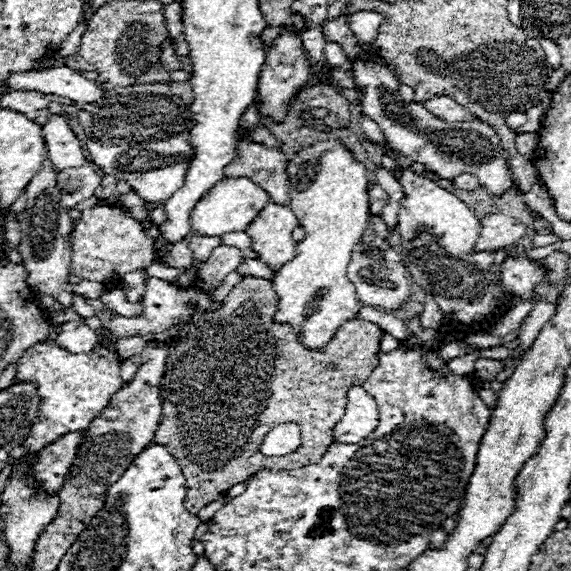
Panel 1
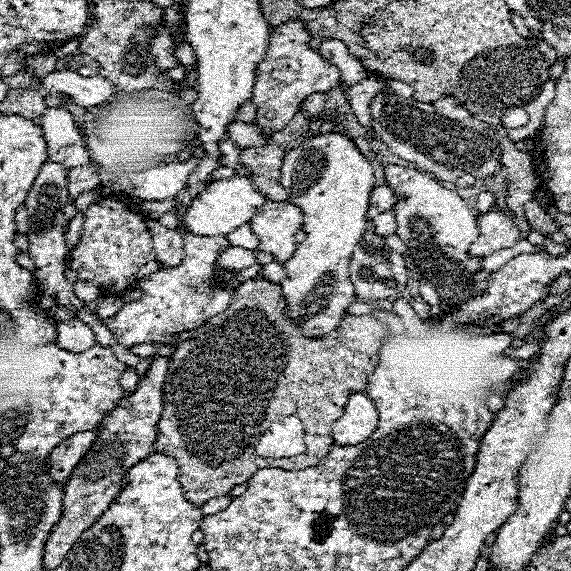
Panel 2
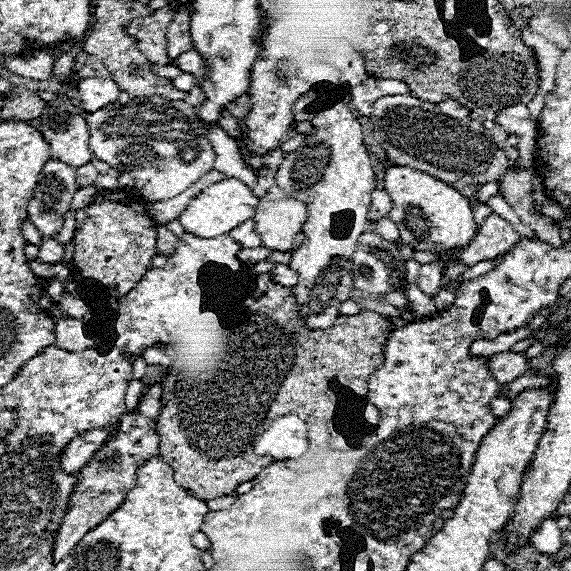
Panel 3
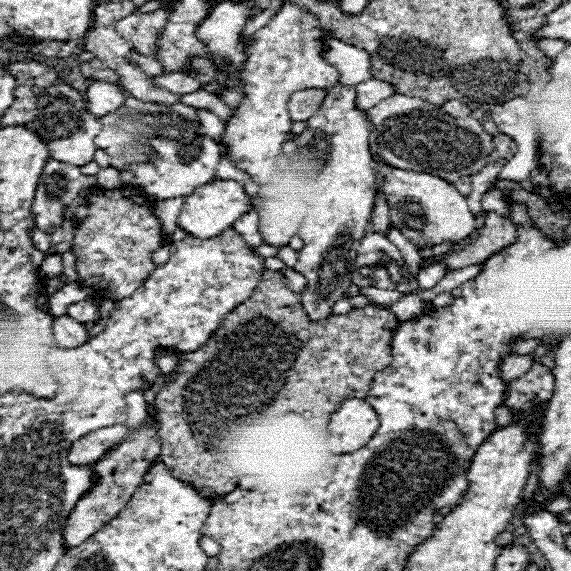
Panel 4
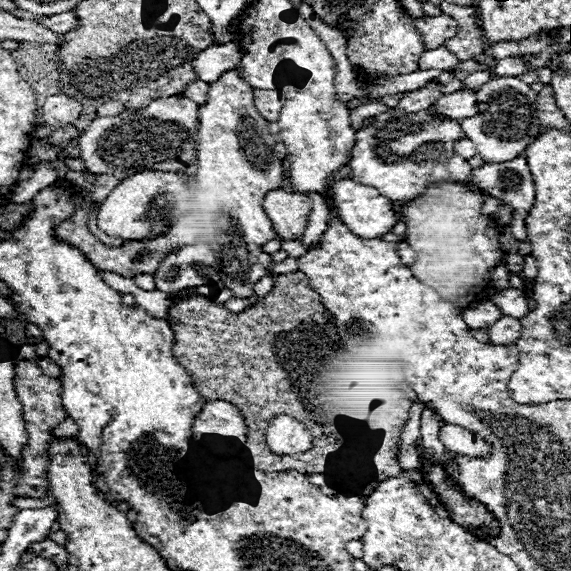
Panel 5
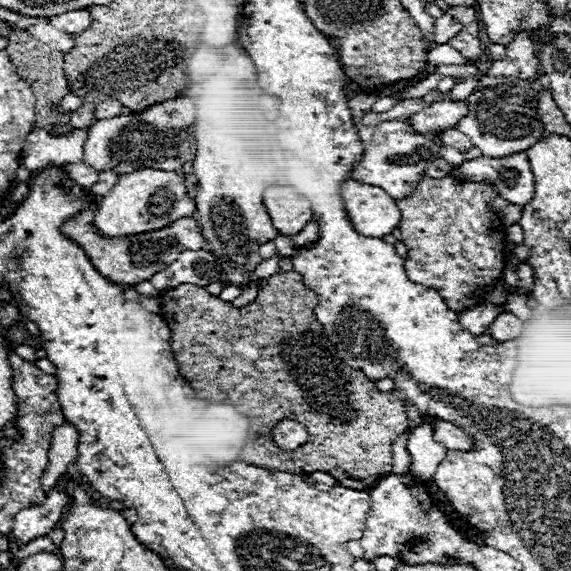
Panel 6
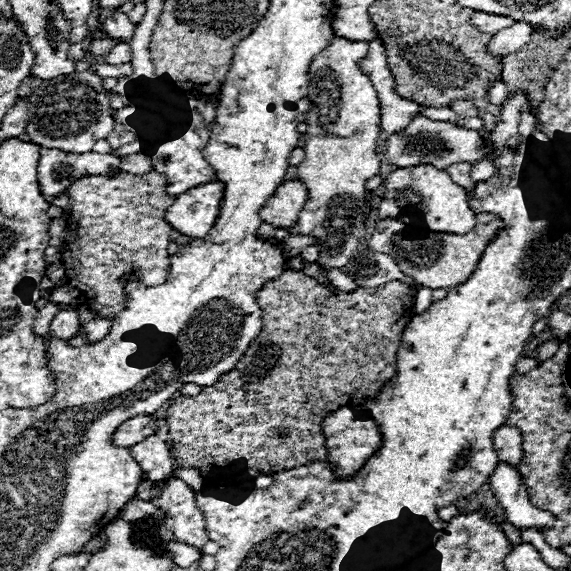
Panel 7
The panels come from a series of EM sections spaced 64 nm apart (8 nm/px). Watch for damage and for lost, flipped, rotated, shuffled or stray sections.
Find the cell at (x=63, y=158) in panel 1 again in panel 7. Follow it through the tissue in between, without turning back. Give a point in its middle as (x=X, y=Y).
(x=71, y=113)

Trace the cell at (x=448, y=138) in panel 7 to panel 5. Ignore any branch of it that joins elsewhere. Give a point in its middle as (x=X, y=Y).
(x=159, y=137)

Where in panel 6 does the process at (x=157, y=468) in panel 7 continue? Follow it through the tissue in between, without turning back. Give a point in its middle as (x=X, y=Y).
(x=425, y=453)

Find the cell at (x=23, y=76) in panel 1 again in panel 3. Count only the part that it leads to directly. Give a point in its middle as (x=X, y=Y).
(x=96, y=94)

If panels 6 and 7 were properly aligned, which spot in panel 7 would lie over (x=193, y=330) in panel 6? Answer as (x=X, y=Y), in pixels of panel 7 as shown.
(x=377, y=330)

